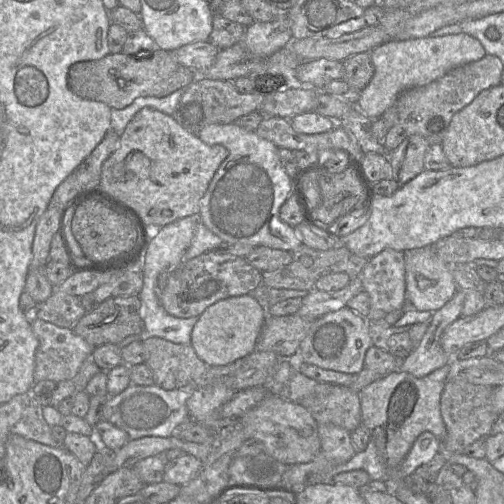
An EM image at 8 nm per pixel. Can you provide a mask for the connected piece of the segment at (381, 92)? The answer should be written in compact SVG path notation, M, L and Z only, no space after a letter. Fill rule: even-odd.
M467 34L385 42L370 52L374 75L360 92L357 108L368 118L380 118L405 90L426 86L447 72L478 61L485 55L486 52L481 43Z

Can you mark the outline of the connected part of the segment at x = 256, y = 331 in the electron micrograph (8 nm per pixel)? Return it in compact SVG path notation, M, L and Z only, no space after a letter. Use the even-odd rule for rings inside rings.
M250 294L230 297L209 306L191 333L190 345L207 366L225 366L256 350L266 312Z

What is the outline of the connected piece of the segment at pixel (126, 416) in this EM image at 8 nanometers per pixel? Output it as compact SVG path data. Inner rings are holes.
M130 384L124 391L108 396L100 409L100 419L124 431L129 440L143 437L172 437L174 429L189 418L186 402L193 385L174 390L164 390L156 385L138 386Z

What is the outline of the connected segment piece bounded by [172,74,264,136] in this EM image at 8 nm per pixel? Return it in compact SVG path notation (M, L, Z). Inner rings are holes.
M196 74L196 80L185 88L172 117L185 130L198 136L206 126L233 124L241 116L260 111L263 100L264 95L260 93L239 93L233 81L211 80Z

